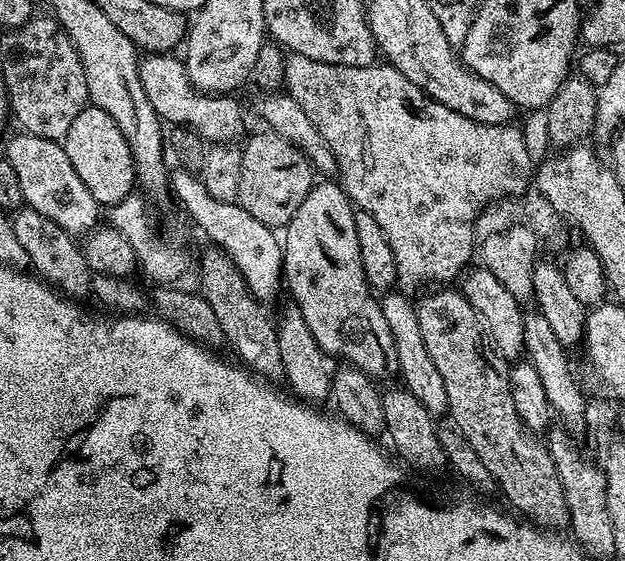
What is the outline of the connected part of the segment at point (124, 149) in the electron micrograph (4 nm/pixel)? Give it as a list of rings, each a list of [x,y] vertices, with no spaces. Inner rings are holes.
[[[90,104],[83,112],[79,112],[71,128],[67,128],[63,145],[67,160],[71,160],[71,168],[75,168],[79,180],[87,184],[87,192],[95,196],[98,207],[110,208],[134,193],[137,170],[133,167],[131,148],[123,132],[119,132],[119,124],[115,124],[115,120],[107,116],[103,108]]]

